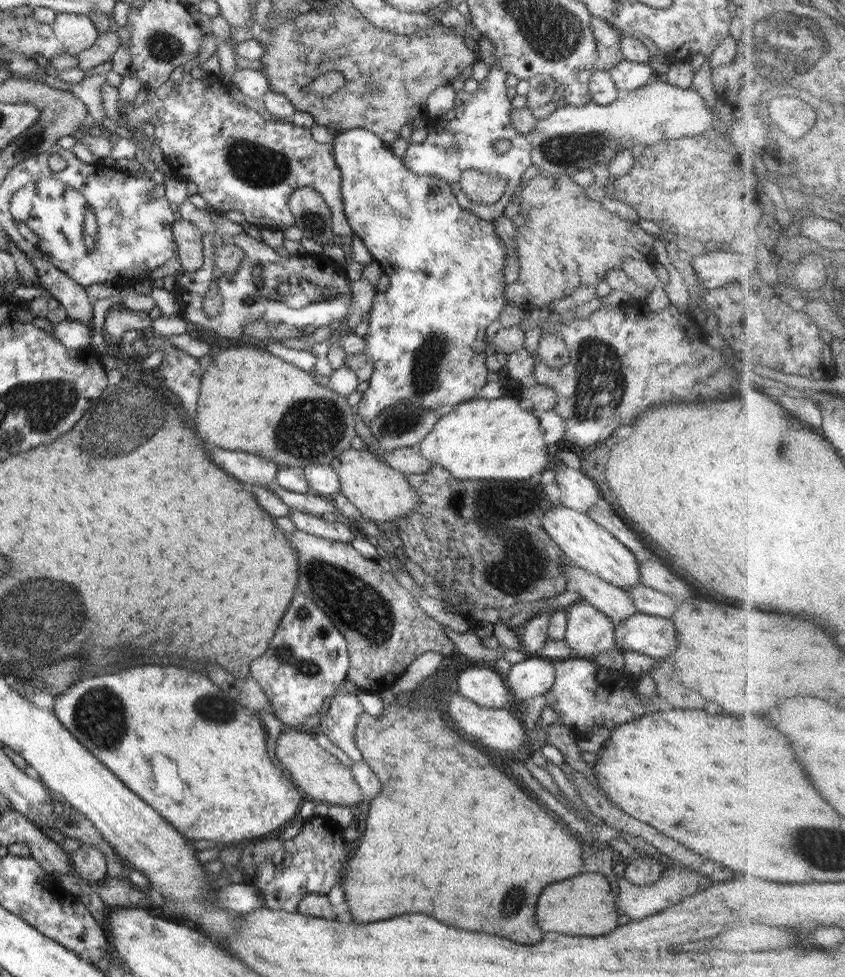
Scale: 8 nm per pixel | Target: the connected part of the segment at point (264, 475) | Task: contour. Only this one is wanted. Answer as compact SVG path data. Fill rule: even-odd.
M216 446L210 450L210 460L240 482L266 487L274 482L277 470L280 467L274 462L262 459L254 454L228 452L228 450L222 450L222 448L216 448Z

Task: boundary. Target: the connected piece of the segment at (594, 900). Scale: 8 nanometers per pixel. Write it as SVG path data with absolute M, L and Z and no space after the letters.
M600 869L600 874L583 874L570 880L550 884L542 890L536 904L538 926L546 932L560 932L569 936L602 936L611 934L618 926L620 915L614 895L610 873Z

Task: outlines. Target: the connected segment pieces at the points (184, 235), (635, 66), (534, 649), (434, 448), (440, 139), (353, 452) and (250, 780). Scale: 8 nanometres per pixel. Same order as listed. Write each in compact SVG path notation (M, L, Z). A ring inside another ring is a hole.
M175 220L173 235L177 244L176 258L181 262L184 271L195 271L202 268L203 255L203 231L196 228L187 220Z
M624 58L608 72L622 94L646 86L656 76L649 63L639 63Z
M549 611L540 612L521 625L518 638L521 640L521 651L530 656L537 656L538 651L549 639Z
M505 396L496 399L472 399L463 403L450 412L442 413L434 428L418 444L422 456L433 465L440 465L451 472L458 480L474 480L474 478L488 478L488 480L528 480L534 474L542 472L544 466L550 466L552 448L544 441L544 430L536 412L530 410L524 402L516 398Z
M482 36L478 41L478 58L490 66L488 79L479 84L473 94L460 93L456 95L456 118L452 120L440 120L432 126L428 126L427 135L420 145L409 144L404 156L406 168L409 168L418 176L437 176L447 182L451 191L456 195L460 206L472 211L476 216L488 222L495 221L503 215L505 206L511 197L519 190L522 184L522 175L530 168L532 146L527 136L514 129L511 121L511 100L506 95L506 88L510 82L505 72L499 67L493 56L492 41ZM500 140L510 141L510 150L499 153L495 149L496 142ZM473 168L494 178L506 178L505 193L494 204L474 204L462 191L459 180L462 172Z
M350 447L332 460L331 467L340 481L340 492L356 506L364 517L386 526L390 520L408 516L416 508L419 498L413 486L407 482L406 474L386 465L368 450Z
M146 664L130 670L122 670L116 674L84 678L78 684L72 684L68 690L54 698L53 713L58 720L84 745L108 770L111 770L132 792L135 792L146 804L164 818L177 832L192 841L207 840L216 844L238 842L244 839L255 839L269 835L276 828L282 828L293 818L298 818L302 803L306 800L303 792L286 778L283 770L274 766L266 751L266 734L262 728L260 717L248 710L243 704L232 698L227 691L218 688L204 674L188 672L176 666L156 666Z

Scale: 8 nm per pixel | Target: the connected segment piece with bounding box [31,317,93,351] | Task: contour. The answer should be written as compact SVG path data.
M35 317L31 323L48 335L56 337L58 343L66 346L69 351L90 348L92 329L74 320L52 323L46 319Z

